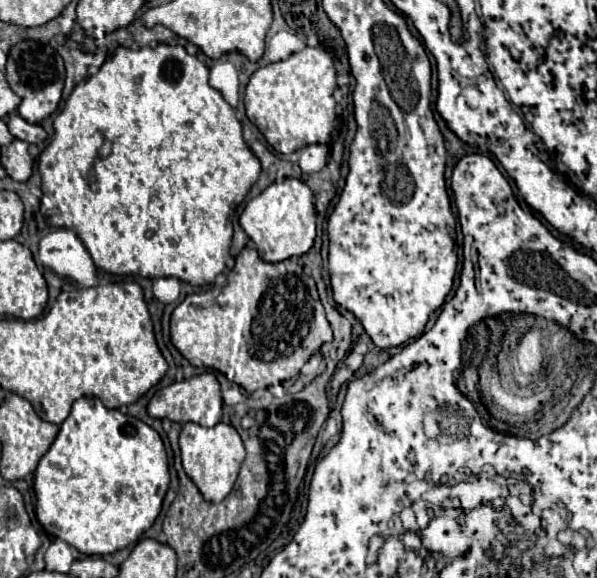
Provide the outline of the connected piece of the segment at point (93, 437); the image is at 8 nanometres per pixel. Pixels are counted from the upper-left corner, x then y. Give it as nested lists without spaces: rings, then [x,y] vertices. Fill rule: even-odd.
[[[79,398],[73,404],[71,414],[61,424],[55,442],[51,444],[51,448],[47,450],[47,454],[39,460],[39,466],[35,470],[35,484],[33,484],[33,488],[35,488],[35,498],[37,498],[37,502],[35,502],[37,520],[41,522],[41,526],[45,528],[45,532],[49,536],[55,536],[55,538],[59,538],[59,540],[75,546],[81,554],[87,554],[87,556],[105,556],[105,554],[123,550],[129,544],[137,542],[139,536],[153,526],[153,522],[155,522],[155,518],[157,518],[157,514],[161,510],[163,496],[165,496],[165,492],[169,488],[169,464],[167,464],[167,454],[165,454],[163,440],[161,440],[161,436],[151,426],[147,426],[139,418],[129,416],[129,414],[123,414],[117,408],[105,408],[105,404],[99,398]]]

